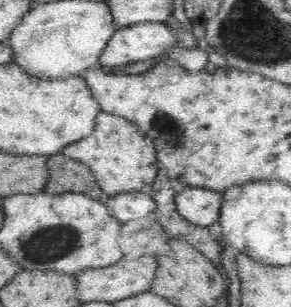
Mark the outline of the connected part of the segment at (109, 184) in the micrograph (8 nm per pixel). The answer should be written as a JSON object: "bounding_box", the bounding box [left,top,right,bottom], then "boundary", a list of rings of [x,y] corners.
{"bounding_box":[63,111,160,198],"boundary":[[[101,111],[95,130],[81,142],[63,150],[65,156],[84,162],[96,176],[104,198],[116,198],[133,191],[148,191],[160,172],[153,139],[133,123],[117,115]]]}

